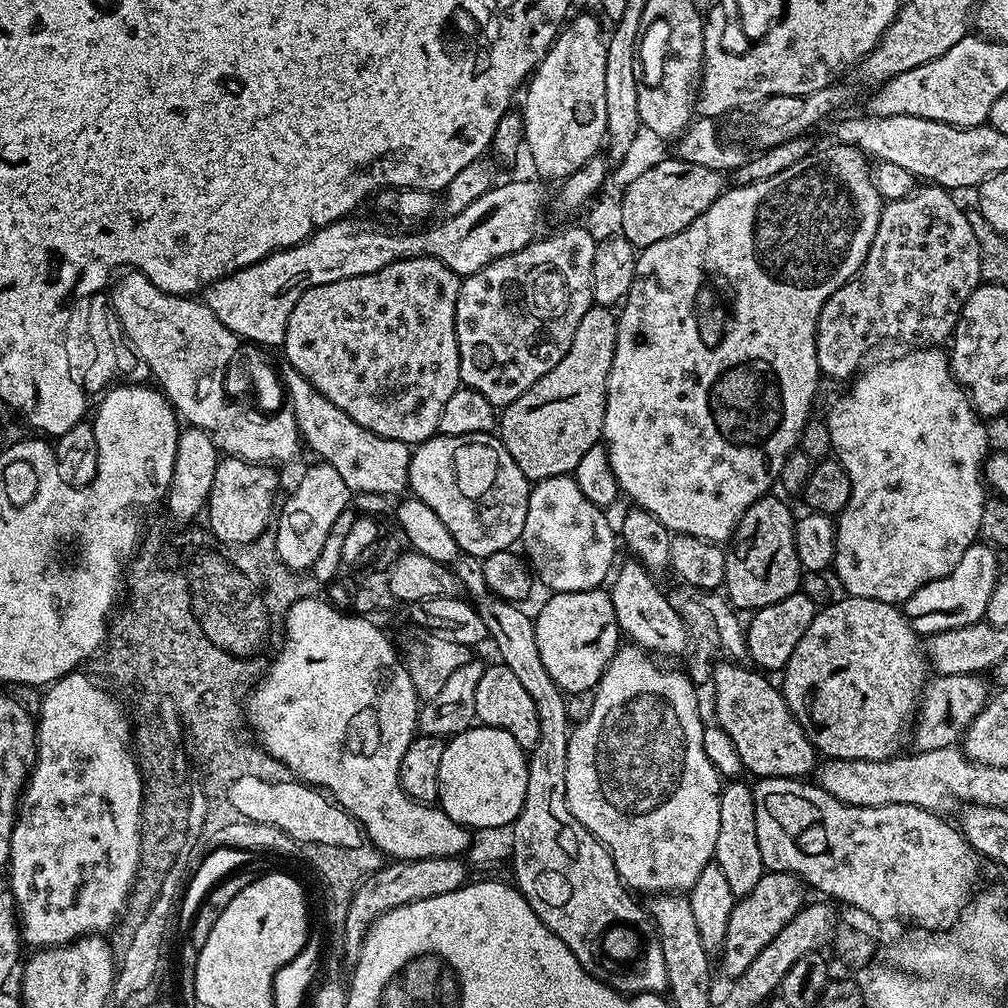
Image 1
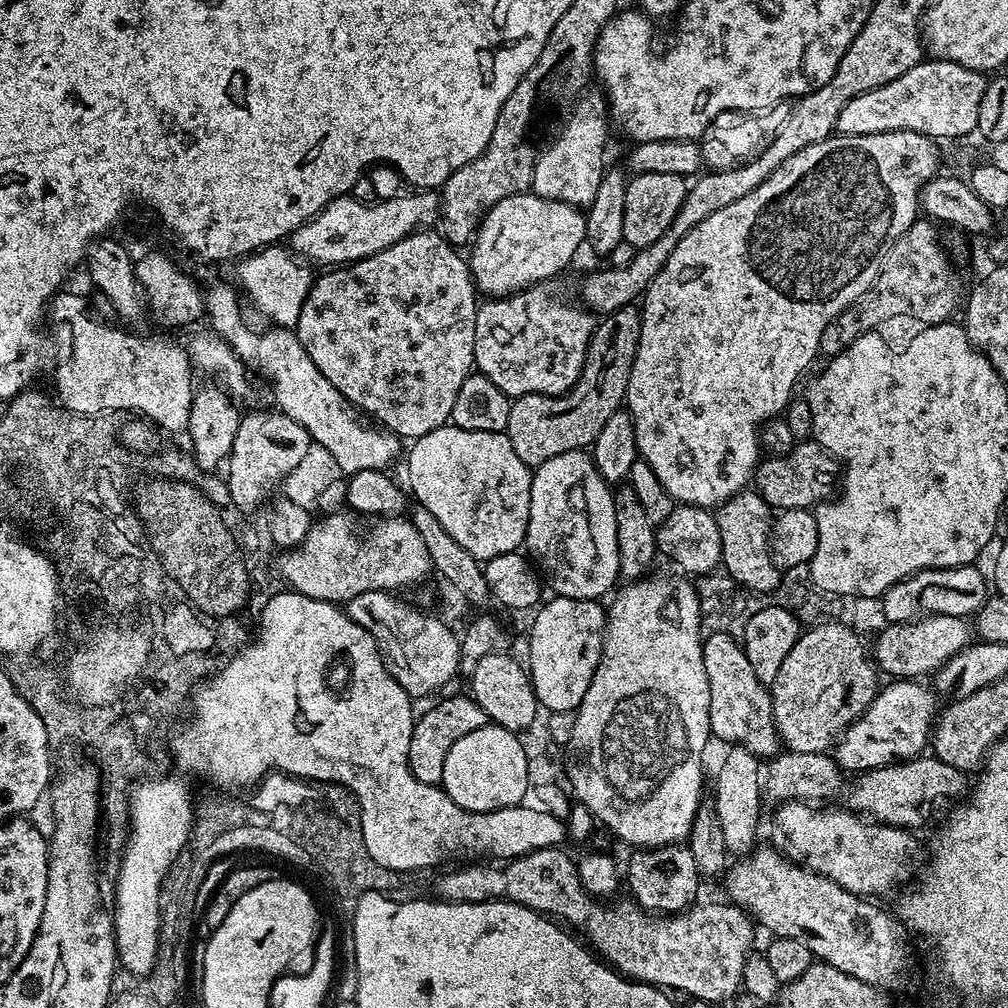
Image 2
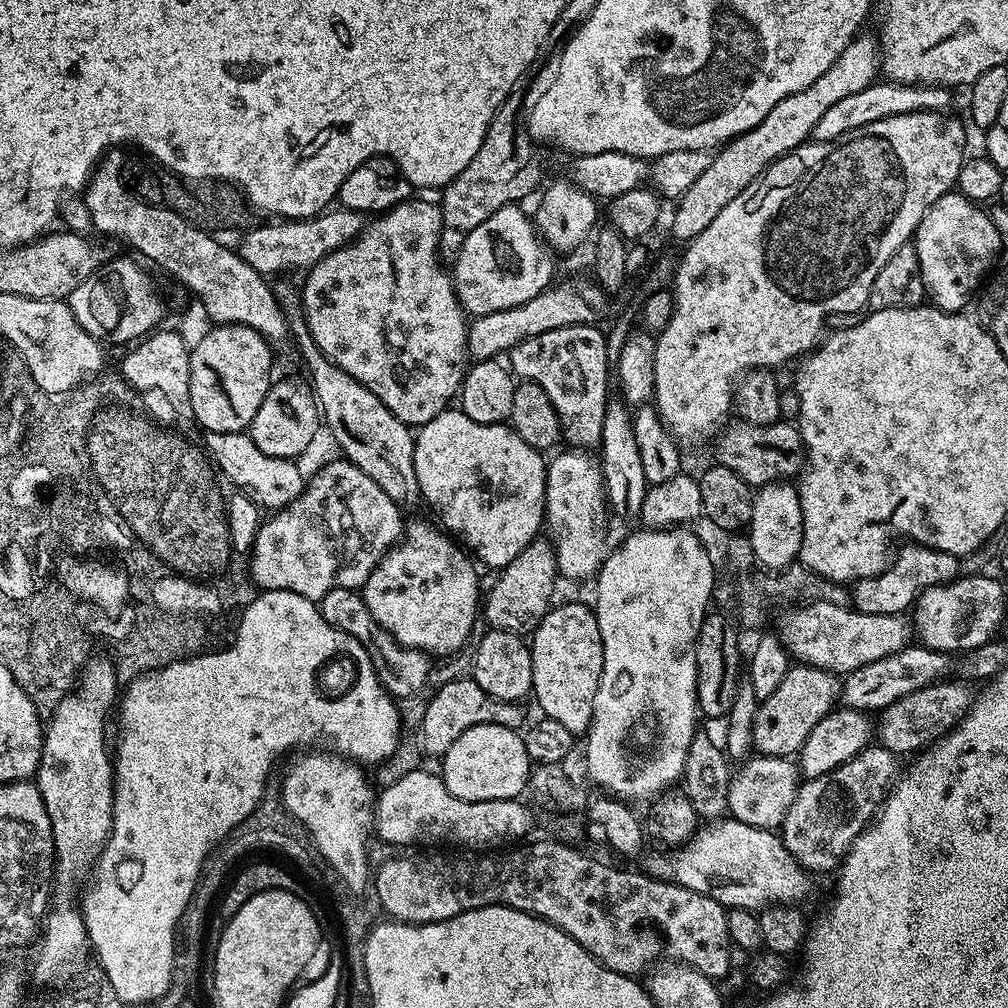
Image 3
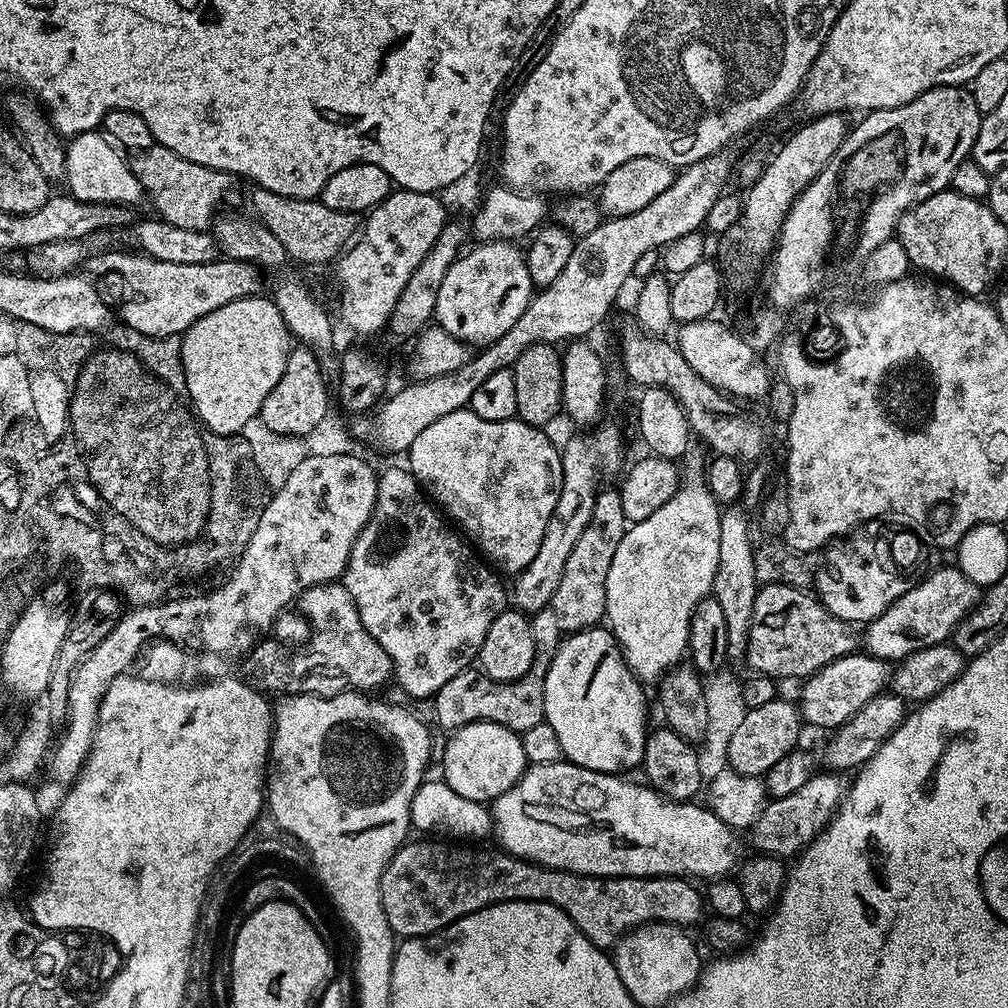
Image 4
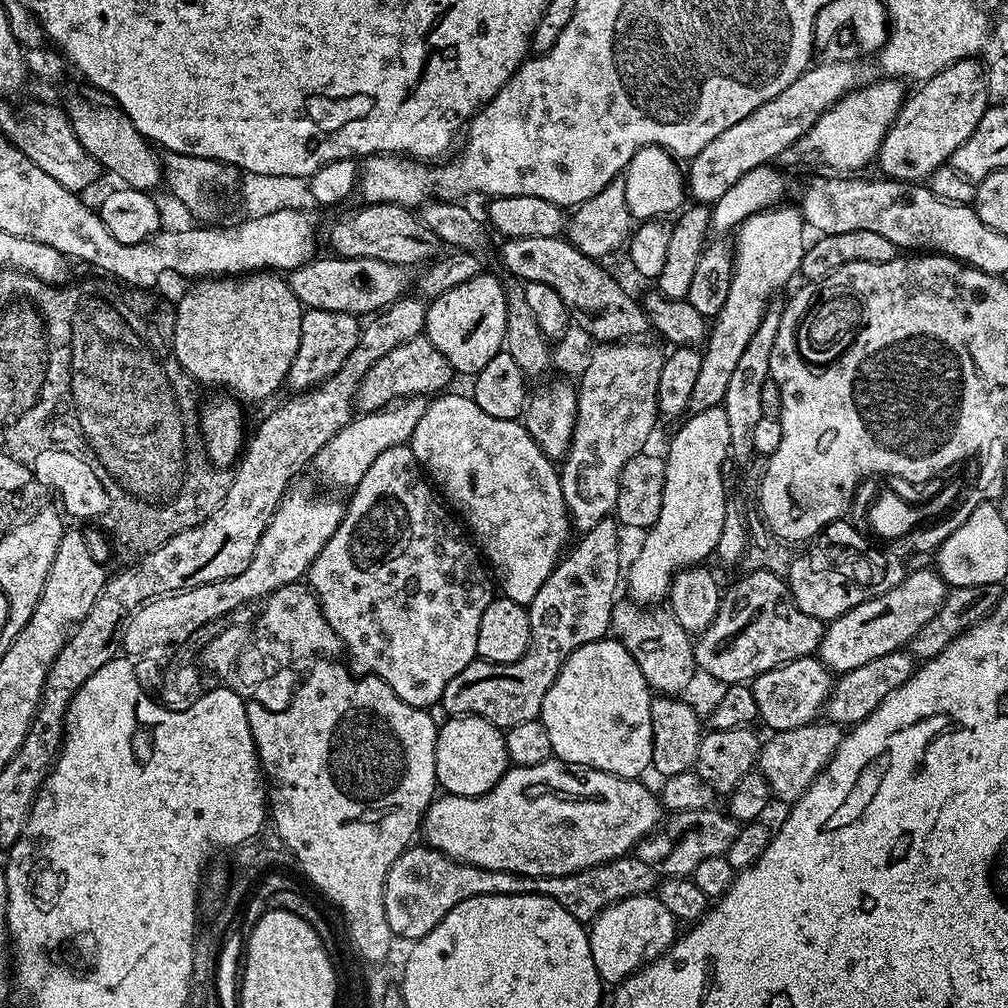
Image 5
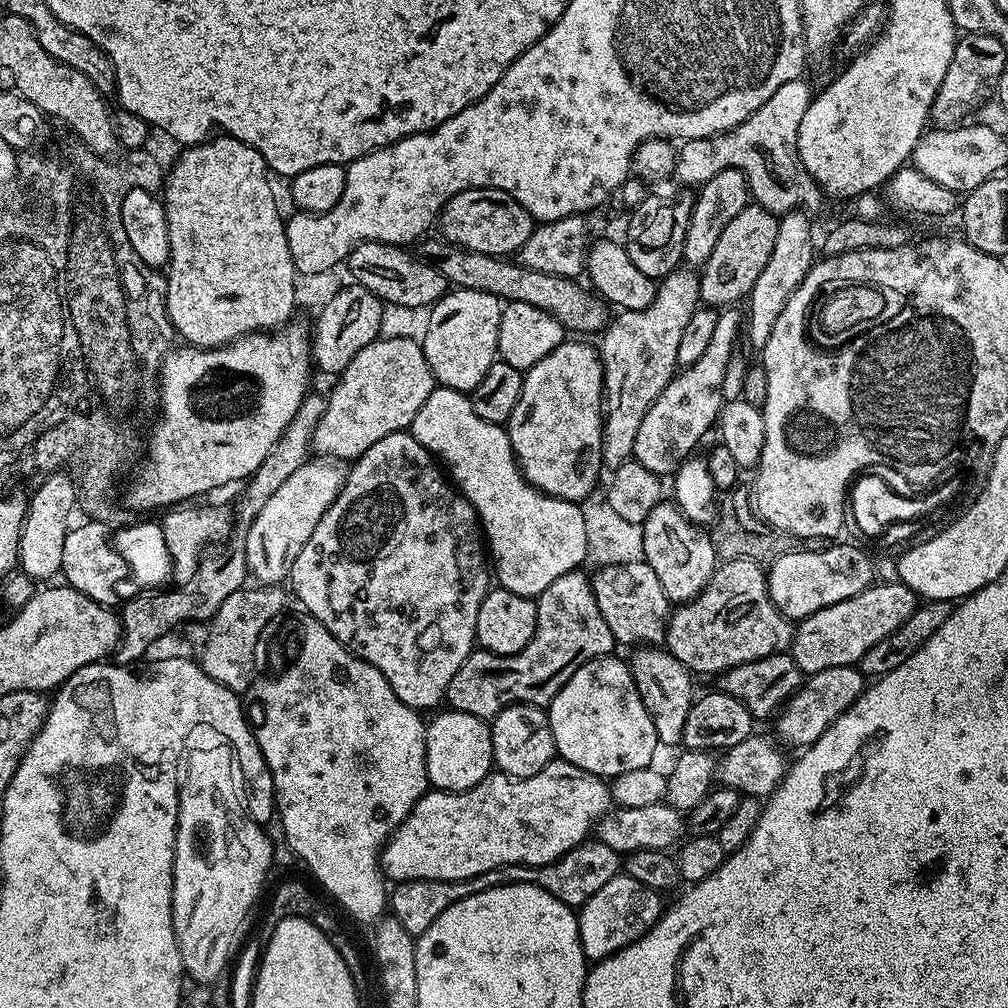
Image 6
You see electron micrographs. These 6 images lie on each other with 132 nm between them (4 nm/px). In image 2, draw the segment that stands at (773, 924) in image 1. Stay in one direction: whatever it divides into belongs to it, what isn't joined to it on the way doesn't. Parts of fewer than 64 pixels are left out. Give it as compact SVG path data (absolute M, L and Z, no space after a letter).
M563 847L534 850L499 866L468 862L453 867L456 869L445 876L443 873L434 888L449 902L509 900L541 916L555 918L565 925L573 924L584 931L583 939L593 944L595 955L629 980L673 993L685 992L688 998L705 1000L710 1006L741 991L742 968L754 948L754 921L743 908L731 902L697 902L675 914L653 914L644 911L631 898L601 902L584 889L577 861L571 860L564 851Z

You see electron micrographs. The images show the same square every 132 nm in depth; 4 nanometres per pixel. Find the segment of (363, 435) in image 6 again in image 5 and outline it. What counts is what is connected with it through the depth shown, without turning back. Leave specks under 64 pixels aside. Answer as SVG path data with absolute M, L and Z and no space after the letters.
M421 334L415 336L410 342L402 342L402 346L394 346L390 354L382 354L374 366L362 378L360 389L356 391L355 407L361 413L379 412L388 405L397 403L409 398L424 398L430 394L440 394L449 387L448 384L454 379L454 373L450 362L442 358L438 346L430 342L427 336Z

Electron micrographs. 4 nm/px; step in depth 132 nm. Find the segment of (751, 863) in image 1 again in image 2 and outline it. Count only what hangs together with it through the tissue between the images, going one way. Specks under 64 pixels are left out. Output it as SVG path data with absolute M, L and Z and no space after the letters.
M732 746L723 769L714 777L716 784L716 817L726 840L729 853L744 854L757 843L756 827L760 824L760 800L762 801L762 760L750 750Z

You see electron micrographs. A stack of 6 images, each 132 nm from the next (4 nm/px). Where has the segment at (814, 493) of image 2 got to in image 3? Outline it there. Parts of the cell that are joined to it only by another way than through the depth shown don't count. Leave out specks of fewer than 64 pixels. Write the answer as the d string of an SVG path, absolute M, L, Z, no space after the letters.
M777 422L766 426L735 423L729 423L714 440L715 459L723 468L734 470L738 478L742 478L756 490L765 484L799 477L806 463L806 453L804 440L800 437L799 427L795 423Z

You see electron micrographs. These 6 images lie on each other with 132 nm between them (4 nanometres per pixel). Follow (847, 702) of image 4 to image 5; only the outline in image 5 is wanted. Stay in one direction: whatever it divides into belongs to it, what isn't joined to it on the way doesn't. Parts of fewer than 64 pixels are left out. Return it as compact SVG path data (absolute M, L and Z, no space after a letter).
M815 655L786 662L774 670L766 670L751 681L754 702L758 702L758 720L772 732L794 730L813 723L821 715L834 685L833 673Z

